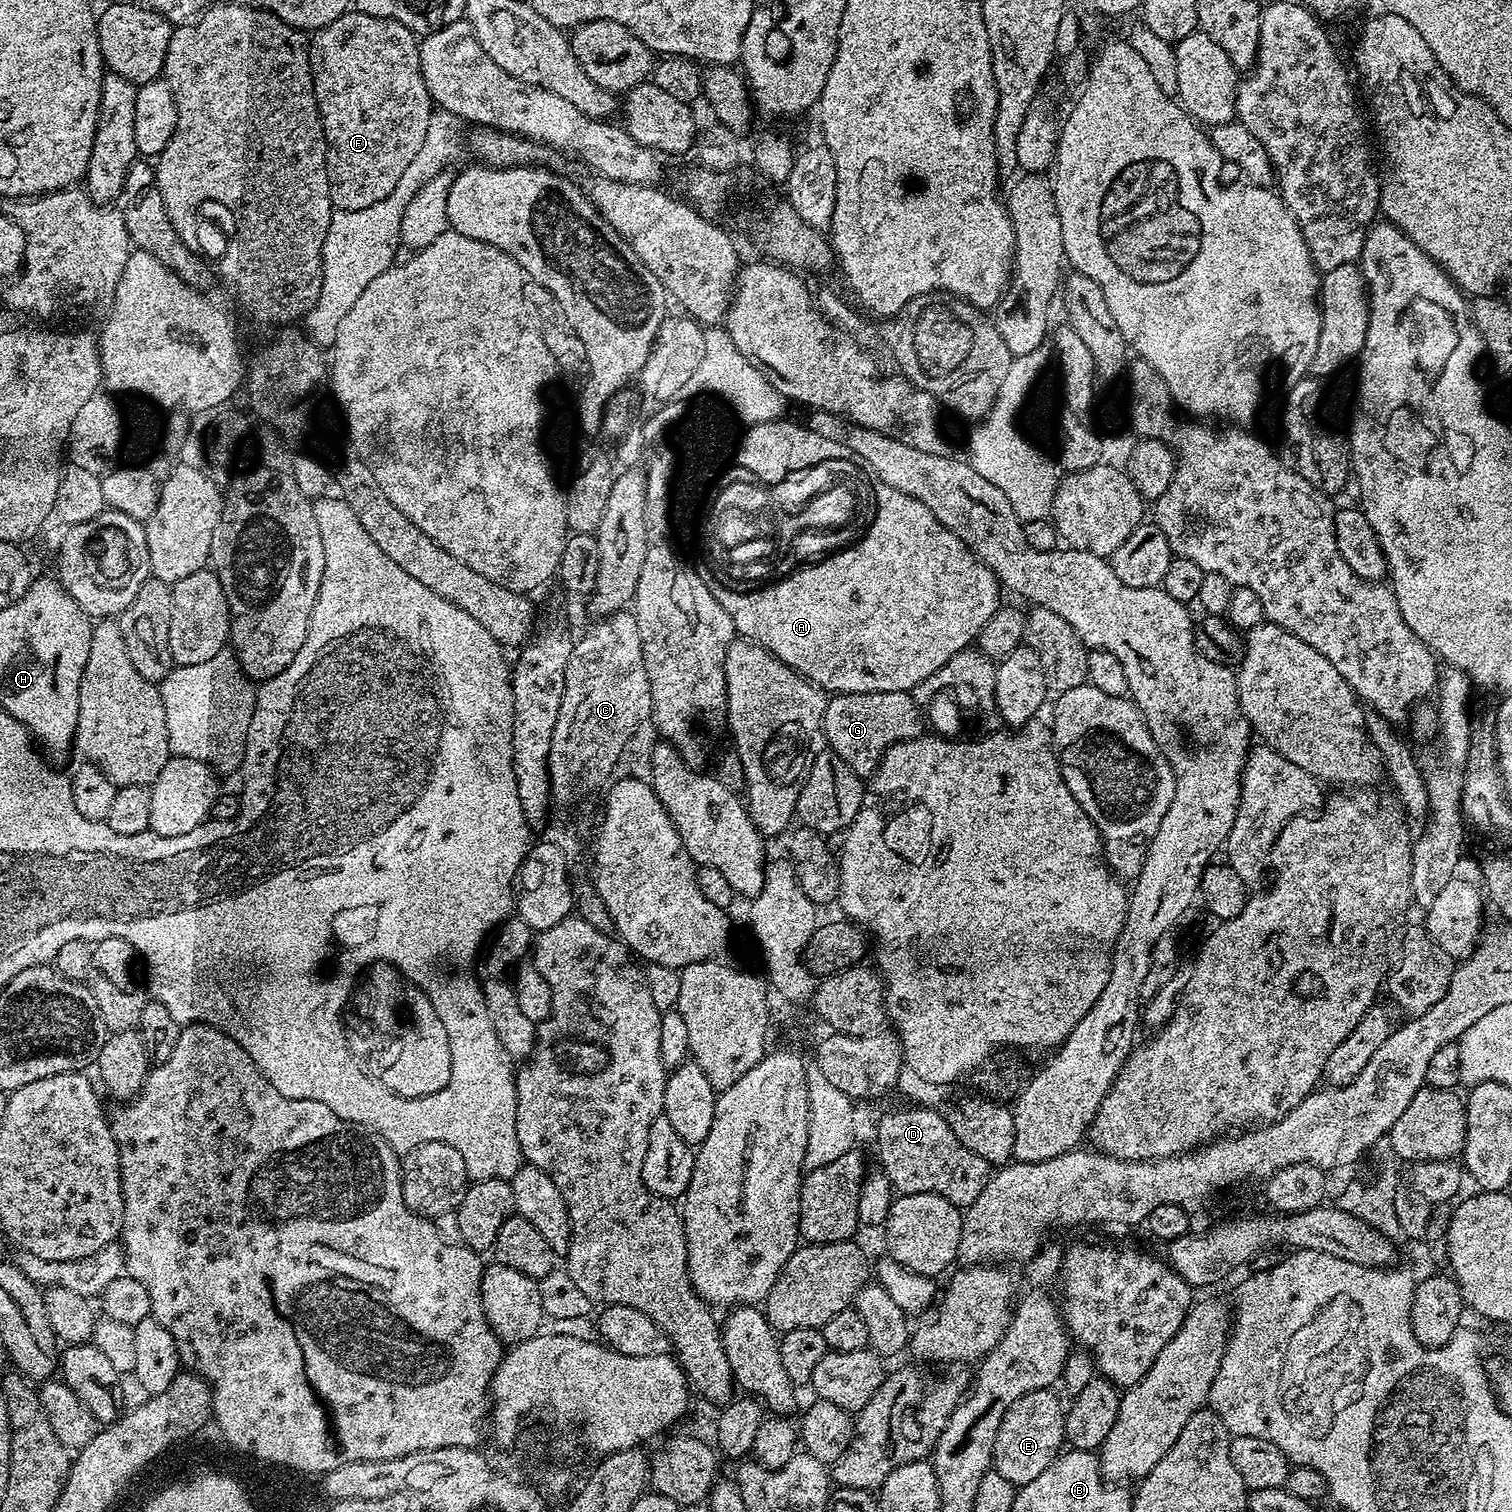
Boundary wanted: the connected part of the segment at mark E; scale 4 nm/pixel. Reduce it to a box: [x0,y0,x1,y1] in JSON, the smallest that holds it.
[992,1388,1065,1485]

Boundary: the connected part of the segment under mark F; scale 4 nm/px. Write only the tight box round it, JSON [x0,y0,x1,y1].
[308,10,434,210]

